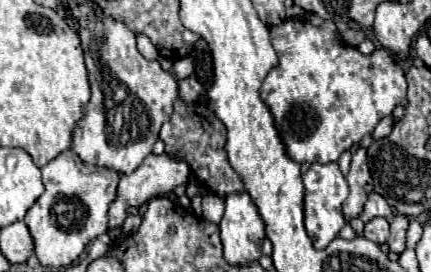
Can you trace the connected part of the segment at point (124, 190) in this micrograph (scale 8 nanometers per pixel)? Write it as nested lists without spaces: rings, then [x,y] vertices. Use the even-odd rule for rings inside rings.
[[[148,154],[138,170],[134,170],[132,174],[120,178],[118,194],[116,194],[116,198],[114,198],[114,202],[110,204],[110,210],[108,210],[108,216],[110,216],[108,226],[110,228],[122,228],[122,224],[124,224],[124,220],[128,216],[128,208],[130,206],[140,208],[142,204],[146,204],[156,194],[172,192],[176,186],[182,186],[182,184],[188,182],[188,174],[190,174],[190,168],[188,168],[186,162],[180,162],[178,158],[172,158],[168,154],[160,154],[160,156]]]

